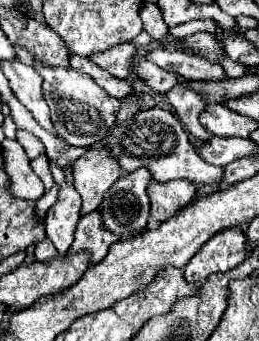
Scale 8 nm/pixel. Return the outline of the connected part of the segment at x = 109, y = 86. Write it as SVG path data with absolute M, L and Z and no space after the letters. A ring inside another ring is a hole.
M71 56L71 66L73 70L77 72L83 72L87 76L91 76L109 96L117 98L117 100L123 100L127 98L131 86L127 80L119 80L119 78L113 78L107 70L101 70L97 64L89 62L89 58L81 58L81 56Z

